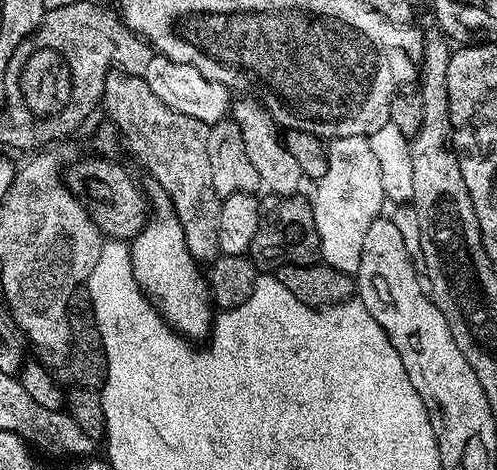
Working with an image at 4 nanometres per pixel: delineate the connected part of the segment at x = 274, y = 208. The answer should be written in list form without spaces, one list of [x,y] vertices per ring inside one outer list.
[[[270,193],[258,202],[260,223],[256,227],[256,239],[252,239],[251,261],[262,271],[276,271],[285,265],[313,265],[319,260],[318,236],[314,207],[302,195],[282,196]]]

